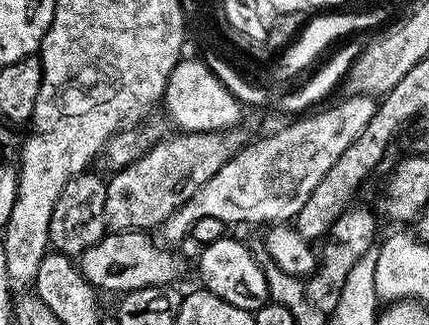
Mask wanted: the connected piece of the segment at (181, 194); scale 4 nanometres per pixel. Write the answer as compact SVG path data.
M210 130L200 134L179 132L176 135L176 138L164 137L156 142L133 164L114 171L106 179L105 220L112 231L151 232L159 228L163 221L189 201L241 146L235 132Z

